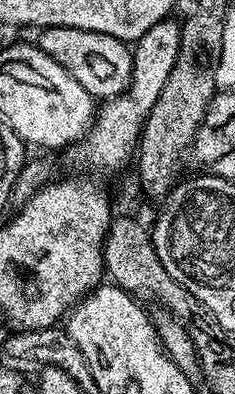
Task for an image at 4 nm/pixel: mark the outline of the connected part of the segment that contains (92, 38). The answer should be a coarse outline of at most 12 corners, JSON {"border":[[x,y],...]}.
{"border":[[45,28],[37,47],[92,98],[131,84],[132,49],[97,30]]}

